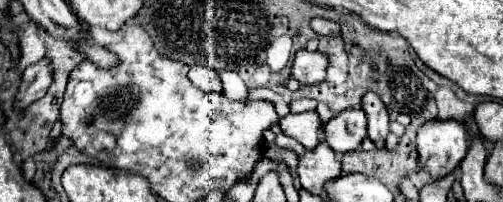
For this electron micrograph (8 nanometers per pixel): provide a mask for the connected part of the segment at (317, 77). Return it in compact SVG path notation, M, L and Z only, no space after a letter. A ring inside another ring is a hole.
M298 50L292 64L292 76L300 84L318 84L326 78L326 66L328 66L328 60L324 54Z

